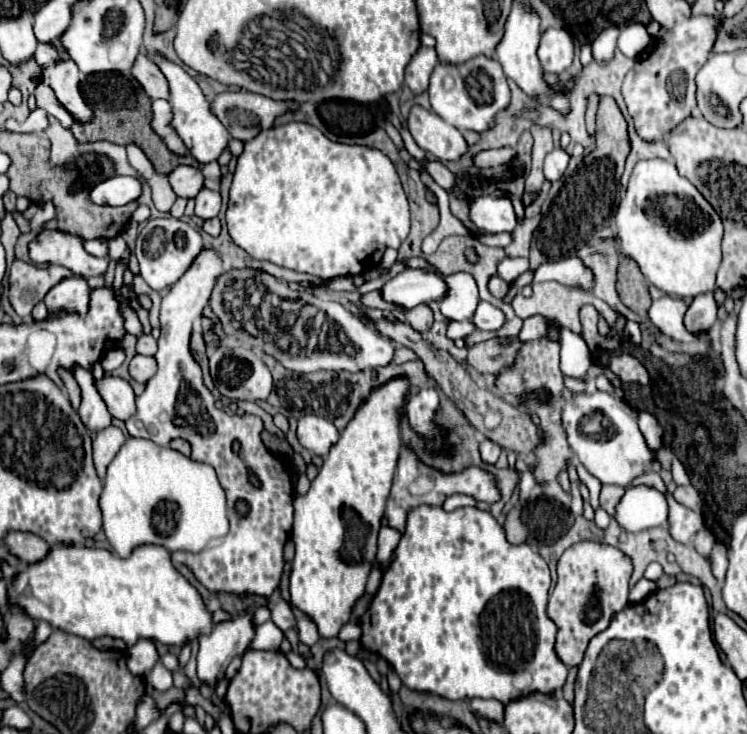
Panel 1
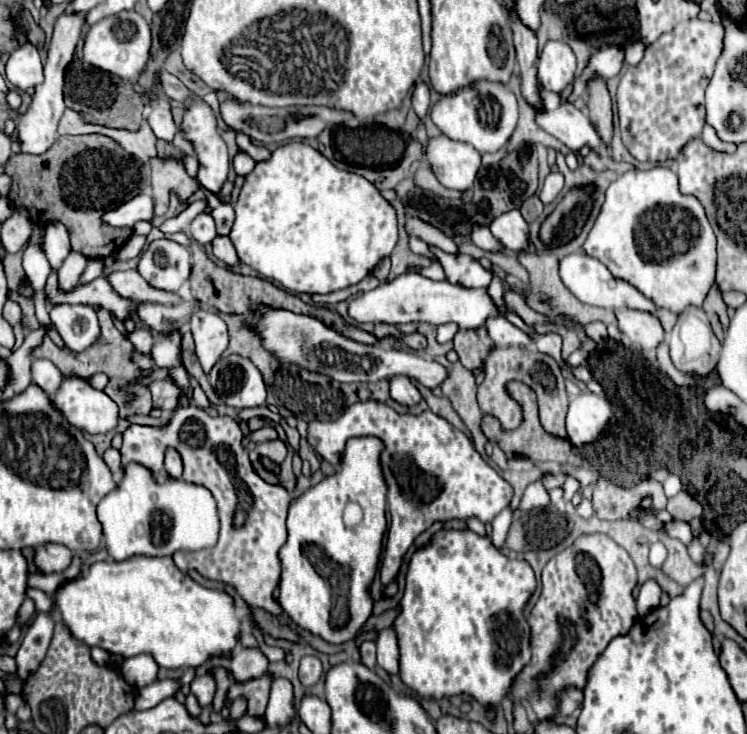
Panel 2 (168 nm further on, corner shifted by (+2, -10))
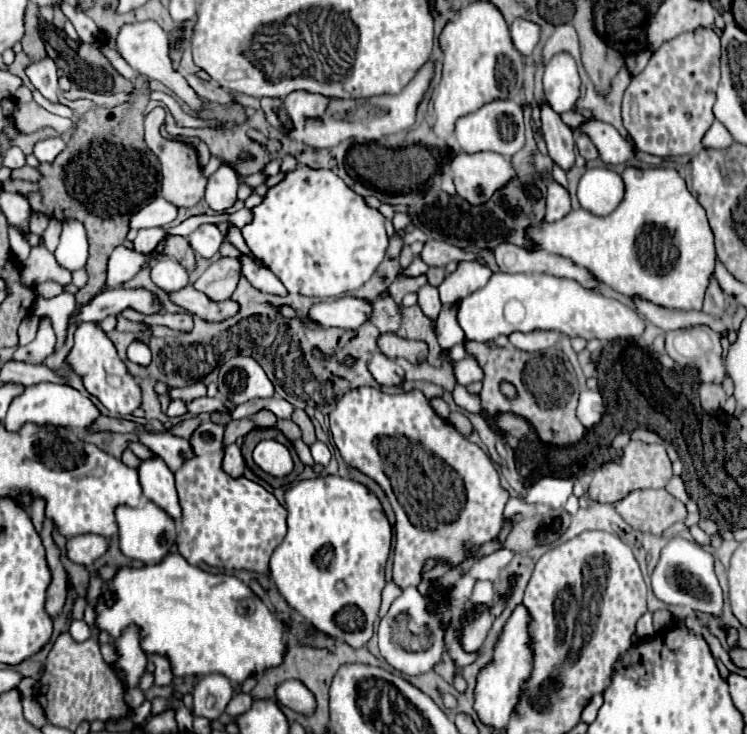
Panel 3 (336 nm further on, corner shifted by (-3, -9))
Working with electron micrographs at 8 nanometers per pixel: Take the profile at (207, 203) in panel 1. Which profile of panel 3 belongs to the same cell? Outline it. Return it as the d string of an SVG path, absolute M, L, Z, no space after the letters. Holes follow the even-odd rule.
M201 224L187 238L189 238L189 244L193 246L193 252L201 258L213 258L213 254L217 254L219 244L223 240L221 232L213 224Z

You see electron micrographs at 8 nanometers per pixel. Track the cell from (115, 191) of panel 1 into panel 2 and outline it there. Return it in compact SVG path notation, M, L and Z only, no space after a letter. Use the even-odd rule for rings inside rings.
M140 193L136 195L136 199L130 199L128 203L122 203L120 207L106 211L102 215L104 223L112 225L112 227L132 227L136 221L146 219L150 221L154 215L154 201L150 195Z

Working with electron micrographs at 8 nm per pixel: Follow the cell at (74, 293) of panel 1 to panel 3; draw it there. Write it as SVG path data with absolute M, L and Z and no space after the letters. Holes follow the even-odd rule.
M85 322L77 328L75 344L65 360L67 360L65 364L71 368L71 372L81 378L83 388L89 392L89 396L97 398L109 410L111 416L123 418L141 406L139 382L135 380L135 376L131 376L127 372L125 364L117 356L113 342L107 338L107 334L97 324Z

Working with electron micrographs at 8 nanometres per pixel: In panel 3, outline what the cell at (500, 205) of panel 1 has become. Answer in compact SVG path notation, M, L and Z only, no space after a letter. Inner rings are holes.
M625 168L623 180L625 198L609 216L593 216L587 210L573 210L559 222L543 222L539 228L529 228L527 236L539 250L571 258L627 298L641 298L673 310L701 310L703 294L715 268L713 232L703 206L693 198L685 180L673 168Z

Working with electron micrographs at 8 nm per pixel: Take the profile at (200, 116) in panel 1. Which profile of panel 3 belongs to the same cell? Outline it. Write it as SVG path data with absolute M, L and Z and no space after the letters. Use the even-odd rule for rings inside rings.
M221 166L213 176L209 176L209 184L205 192L205 200L209 208L215 210L217 214L231 208L237 202L237 184L239 184L237 174L229 166Z

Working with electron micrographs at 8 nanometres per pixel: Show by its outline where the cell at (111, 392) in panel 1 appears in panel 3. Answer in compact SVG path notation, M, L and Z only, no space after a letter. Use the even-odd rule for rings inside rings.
M41 382L33 386L25 386L23 394L13 398L7 416L3 420L5 430L17 432L21 430L23 424L37 424L37 426L63 426L63 428L73 428L73 430L85 430L93 424L93 420L99 416L99 410L91 402L89 396L65 386L65 384L53 384L53 382Z

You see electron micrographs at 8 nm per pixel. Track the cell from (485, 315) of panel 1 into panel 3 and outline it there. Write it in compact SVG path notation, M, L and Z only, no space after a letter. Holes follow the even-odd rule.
M535 330L535 332L529 332L529 334L521 334L521 332L513 332L509 336L509 342L513 346L517 346L519 350L525 350L525 352L537 352L537 350L547 350L547 348L553 348L557 346L561 340L561 334L549 330L549 332L541 332L541 330Z

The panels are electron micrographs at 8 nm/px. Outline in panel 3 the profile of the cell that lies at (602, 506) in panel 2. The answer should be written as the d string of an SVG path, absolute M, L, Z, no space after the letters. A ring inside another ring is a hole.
M641 490L629 494L625 500L617 502L617 512L623 520L639 532L649 532L661 536L667 528L677 522L683 522L687 516L685 504L673 498L667 490ZM637 494L643 494L643 504L637 508L631 504Z

